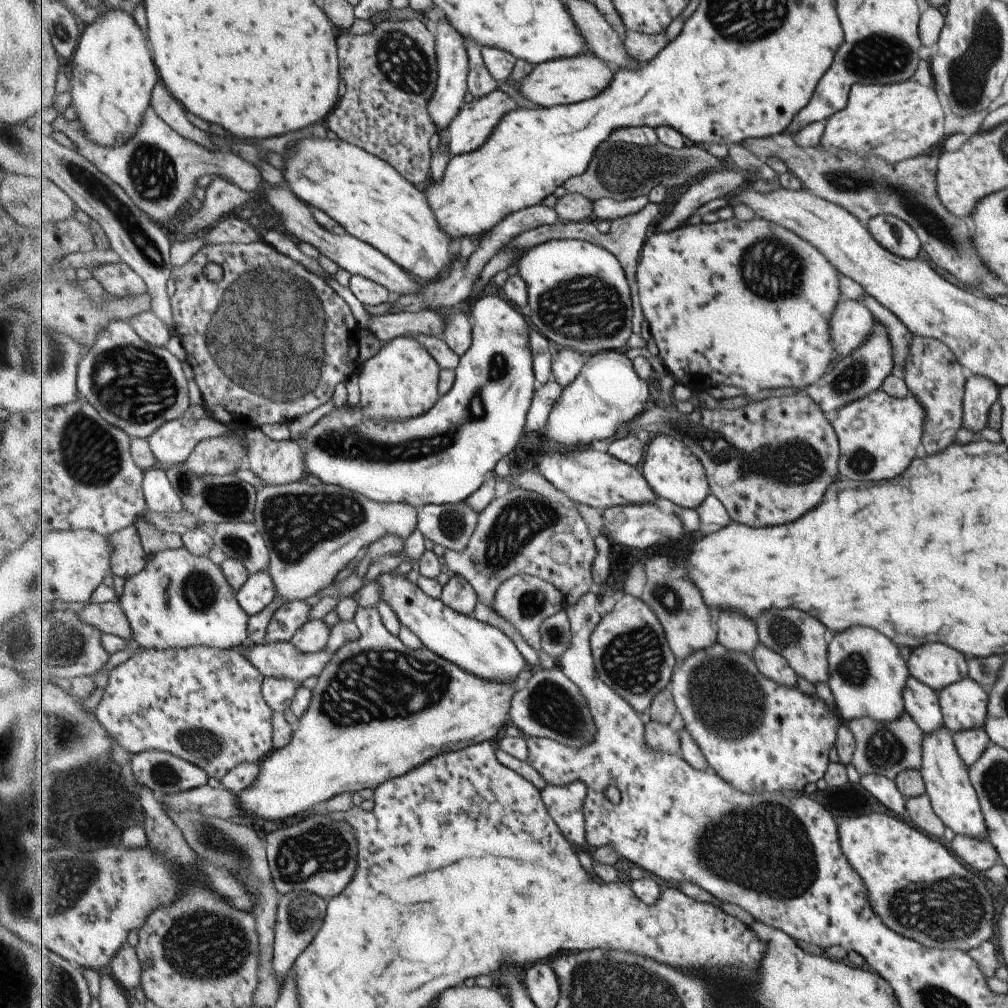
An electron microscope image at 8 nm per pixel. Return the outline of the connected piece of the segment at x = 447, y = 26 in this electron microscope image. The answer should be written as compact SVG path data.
M440 13L437 22L437 58L438 85L433 98L430 100L429 113L439 130L448 130L451 123L458 117L467 96L467 76L470 71L470 58L466 49L467 40L454 24Z

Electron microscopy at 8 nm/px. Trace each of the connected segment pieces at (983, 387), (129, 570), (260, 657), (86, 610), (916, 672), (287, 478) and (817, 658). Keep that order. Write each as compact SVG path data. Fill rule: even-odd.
M966 374L962 396L962 426L967 430L971 430L973 434L976 434L976 437L979 437L980 431L987 425L989 407L997 399L998 388L990 378Z
M131 525L126 529L120 530L110 537L114 546L111 557L111 573L124 578L128 578L139 574L148 563L150 554L146 554L141 546L141 538L135 530L135 526Z
M291 641L264 642L261 645L249 643L245 646L239 646L235 650L249 659L249 662L252 662L265 678L288 678L299 684L311 676L319 678L333 656L329 652L325 652L325 649L316 653L303 652Z
M119 602L86 603L79 614L86 623L91 623L91 626L99 628L105 634L120 636L135 646L130 620L119 606Z
M941 642L923 644L911 650L906 667L909 675L935 692L967 677L965 658Z
M251 428L247 430L246 436L248 437L248 442L250 447L248 448L248 461L250 464L250 469L253 473L260 476L263 479L264 483L267 485L288 485L291 483L296 483L299 480L302 480L306 476L306 450L303 445L296 443L290 439L283 440L272 440L258 428Z
M787 608L787 610L765 610L763 618L757 620L760 640L769 648L780 652L793 667L799 677L807 679L810 683L826 682L829 676L828 652L825 652L825 628L809 614Z

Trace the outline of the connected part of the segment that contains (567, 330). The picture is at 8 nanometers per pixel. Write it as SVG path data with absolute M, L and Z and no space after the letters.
M561 239L550 240L549 242L534 246L519 256L519 260L515 262L518 268L518 273L521 278L529 286L530 294L530 320L534 324L535 329L543 333L548 339L555 342L558 348L568 348L579 351L580 353L588 355L588 357L603 351L626 351L627 340L631 338L634 333L634 302L632 301L632 292L629 288L630 282L628 281L624 266L619 262L619 259L606 248L596 245L595 243L584 241L581 239Z

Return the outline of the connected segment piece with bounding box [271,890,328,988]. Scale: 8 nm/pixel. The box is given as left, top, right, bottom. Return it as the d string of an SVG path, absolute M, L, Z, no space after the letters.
M303 890L289 894L288 898L281 897L276 924L276 953L271 962L273 971L282 979L279 988L283 986L288 972L294 967L299 956L303 954L304 950L307 950L307 947L321 930L327 913L328 902L318 894Z

